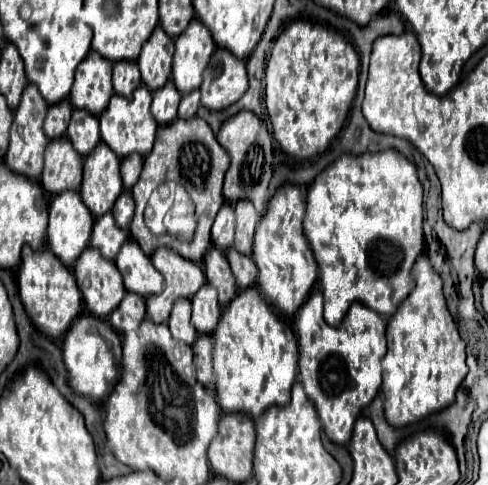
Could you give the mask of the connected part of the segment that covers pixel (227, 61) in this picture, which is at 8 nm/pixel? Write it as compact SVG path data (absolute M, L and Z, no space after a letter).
M217 49L205 69L201 83L201 105L211 111L221 111L243 97L247 91L245 61Z

